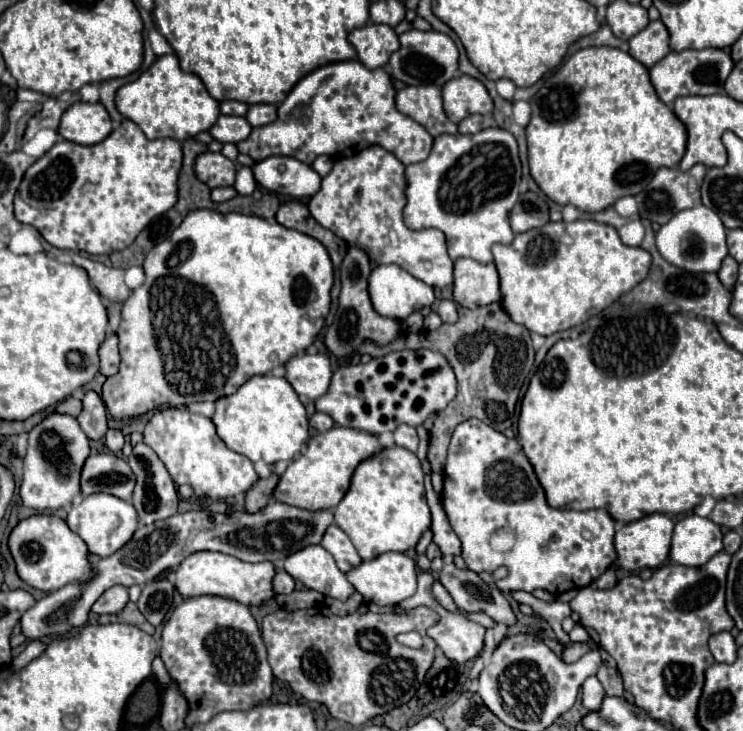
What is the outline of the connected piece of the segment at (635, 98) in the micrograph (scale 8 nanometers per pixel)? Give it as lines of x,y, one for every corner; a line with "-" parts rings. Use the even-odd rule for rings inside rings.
587,47
577,51
575,55
571,55
559,69
555,69
543,83
543,87
537,91
537,95
531,99
531,121
527,125
527,145
529,145
529,169
531,169
531,177
535,179
535,183
541,187
541,191
553,199
559,205
575,205
581,211
587,213
597,213
603,211
607,207
611,207
619,197
625,195
637,195
641,193
647,183
651,181
653,173
659,167
677,167
681,157
685,155
685,147
687,147
687,129
681,123
681,119
673,113
673,109
669,105
665,105
649,79
649,69
645,65
641,65
639,61
635,61
629,53
615,49
615,47

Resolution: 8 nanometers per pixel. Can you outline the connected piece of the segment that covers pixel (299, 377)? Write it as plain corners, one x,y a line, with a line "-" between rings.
301,353
289,359
285,365
287,381
293,385
297,395
305,395
309,399
319,399
327,393
331,383
331,359
327,353

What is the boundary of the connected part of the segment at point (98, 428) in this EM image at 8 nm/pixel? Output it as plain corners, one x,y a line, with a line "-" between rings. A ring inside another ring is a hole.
89,391
83,395
81,403
83,403
83,411
77,415
77,421
83,433
93,441
103,439
107,433
107,413
101,397
95,391

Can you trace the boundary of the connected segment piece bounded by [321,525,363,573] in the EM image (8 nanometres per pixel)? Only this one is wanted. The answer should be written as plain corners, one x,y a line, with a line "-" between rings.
329,525
321,545
335,557
337,561
337,567
343,571
343,573
349,573
353,567
361,565
361,557
359,553
355,551
351,539
347,537
345,531
341,531
337,525

